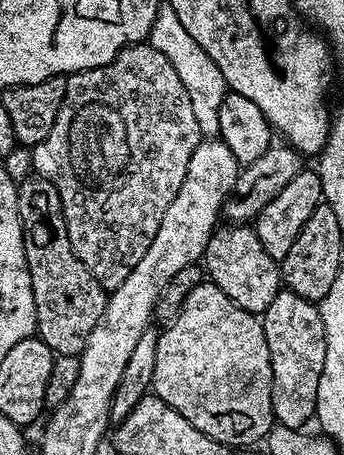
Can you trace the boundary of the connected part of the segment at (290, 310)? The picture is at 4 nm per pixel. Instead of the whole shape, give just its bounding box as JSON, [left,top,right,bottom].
[262,289,326,429]

